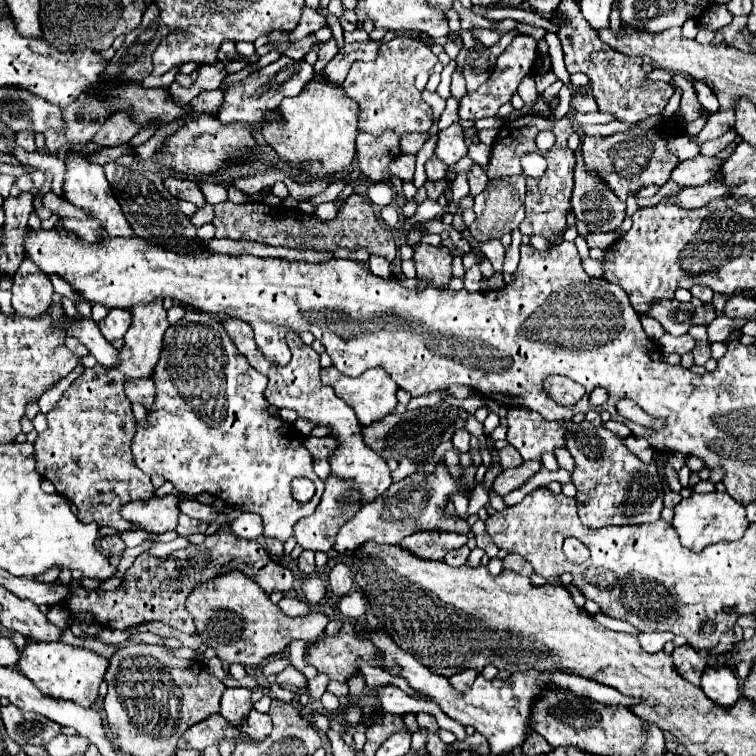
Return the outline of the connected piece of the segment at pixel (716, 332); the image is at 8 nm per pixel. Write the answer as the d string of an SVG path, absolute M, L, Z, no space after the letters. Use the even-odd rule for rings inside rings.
M718 316L718 320L714 318L708 326L708 336L710 336L708 340L710 342L724 342L728 338L728 332L732 328L742 328L742 324L744 324L744 320L740 320L740 318L730 320L728 316Z

